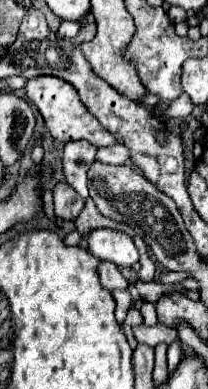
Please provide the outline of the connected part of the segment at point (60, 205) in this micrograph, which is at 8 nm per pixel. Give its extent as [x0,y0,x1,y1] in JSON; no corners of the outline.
[54,183,84,219]

